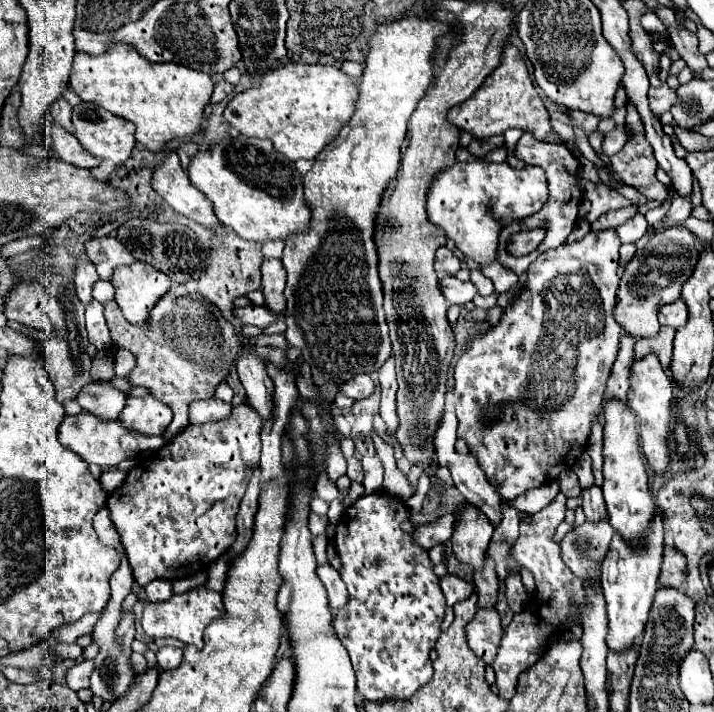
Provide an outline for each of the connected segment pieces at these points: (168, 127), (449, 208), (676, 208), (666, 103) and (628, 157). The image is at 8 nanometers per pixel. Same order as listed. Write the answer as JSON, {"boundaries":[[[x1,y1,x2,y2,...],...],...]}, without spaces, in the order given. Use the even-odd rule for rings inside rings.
{"boundaries":[[[109,45,105,55,99,57,77,53,73,59,69,85,83,101,97,103,107,111,133,121,137,127,137,143,141,143,145,149,153,153,163,151,167,143,173,139,191,139,193,135,197,135,203,129,201,123,205,107,209,105,213,95,213,79,207,73,193,71,179,63,149,63,147,59,141,59,141,55,137,55,137,51,133,51,129,45]],[[457,161,447,171,441,171,441,175,437,175,437,181,431,183,429,197,427,197,427,213,429,213,429,219,435,225,443,227,447,237,451,237,457,243,457,249,463,255,471,257,481,265,489,265,495,261,501,223,511,223,513,219,529,217,537,213,545,203,547,203,547,177,545,177,545,171,537,165,513,169,507,163,485,163,485,161,459,163]],[[675,197,673,203,671,203,669,213,661,221,661,229,653,227,653,233,659,233,659,231,665,231,669,227,681,225,689,215,691,215,691,199,679,199,679,197]],[[649,67,649,81,651,81,651,87,649,87,649,107,651,111,661,117,665,111,669,111,673,107,673,103,677,101,675,97,675,91,667,87,667,83,661,83,659,77,655,75,655,69,657,67]],[[627,105,627,127,631,129,631,141,625,147,609,157,611,171,619,177,619,181,635,187,641,195,649,201,663,201,667,197,665,185,655,179,657,161,653,159,653,149,645,139,645,129,641,117,637,115,635,107]]]}

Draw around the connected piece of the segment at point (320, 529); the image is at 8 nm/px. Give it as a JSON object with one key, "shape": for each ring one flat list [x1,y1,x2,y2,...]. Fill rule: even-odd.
{"shape":[[315,513,309,515,309,529,311,529,313,535,325,533,325,531,327,531,327,525,329,525,329,519,327,519,325,515,321,515,321,517,315,515]]}

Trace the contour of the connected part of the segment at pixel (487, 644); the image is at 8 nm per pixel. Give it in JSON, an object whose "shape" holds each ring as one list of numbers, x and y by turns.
{"shape":[[479,607,471,623,465,627,465,635,471,651,489,665,493,661,493,655,497,653,497,647,503,635,497,609]]}

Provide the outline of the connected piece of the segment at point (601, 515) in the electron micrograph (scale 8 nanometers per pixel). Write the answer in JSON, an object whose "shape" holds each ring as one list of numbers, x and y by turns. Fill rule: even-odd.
{"shape":[[591,485,591,487,583,489,581,499,583,499,585,517,587,517,589,521,597,521,597,519,605,519,605,517,607,517,607,507,605,507,605,499,603,499,601,487]]}

